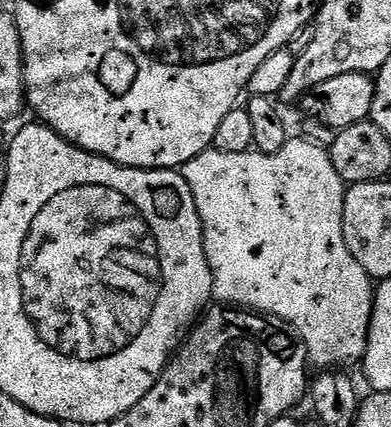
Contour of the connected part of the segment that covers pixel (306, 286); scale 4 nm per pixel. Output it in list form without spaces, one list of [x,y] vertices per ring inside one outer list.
[[[302,136],[291,137],[275,154],[259,154],[257,152],[220,152],[213,148],[200,152],[188,164],[180,168],[182,178],[192,192],[192,200],[196,200],[196,212],[202,221],[202,239],[204,252],[208,260],[208,268],[214,281],[214,298],[222,304],[233,304],[239,308],[256,310],[260,314],[274,314],[284,320],[298,334],[298,338],[306,345],[306,356],[318,368],[346,368],[349,362],[361,363],[366,354],[367,334],[370,331],[370,320],[374,311],[375,283],[368,272],[356,264],[352,252],[348,252],[348,244],[344,240],[344,200],[346,199],[347,183],[332,168],[330,151],[317,147],[313,142]]]

